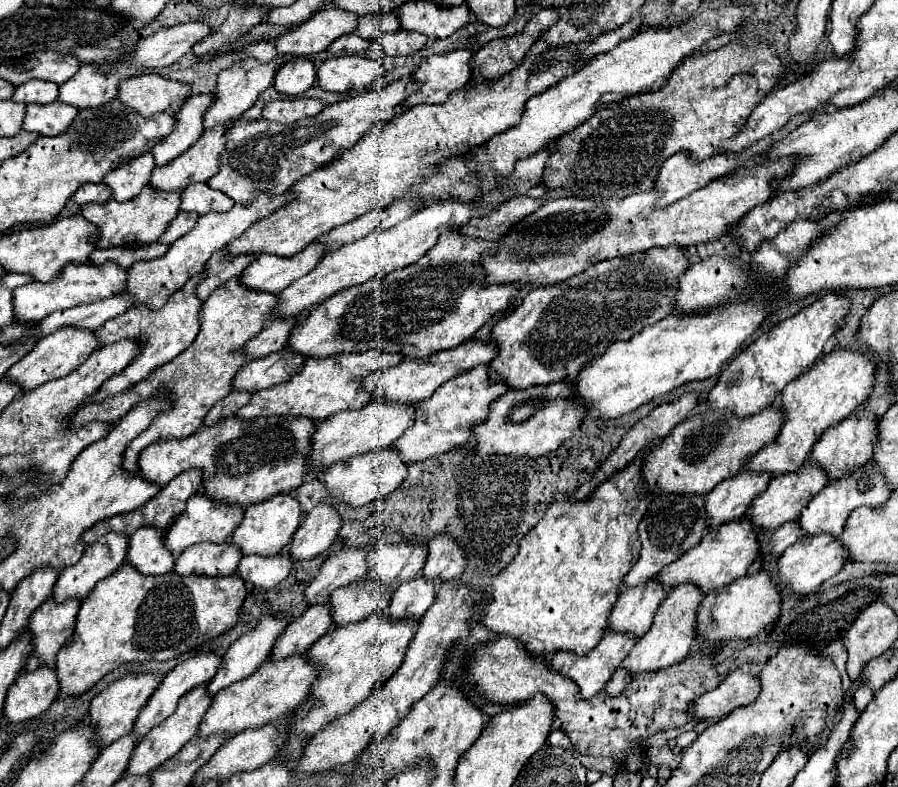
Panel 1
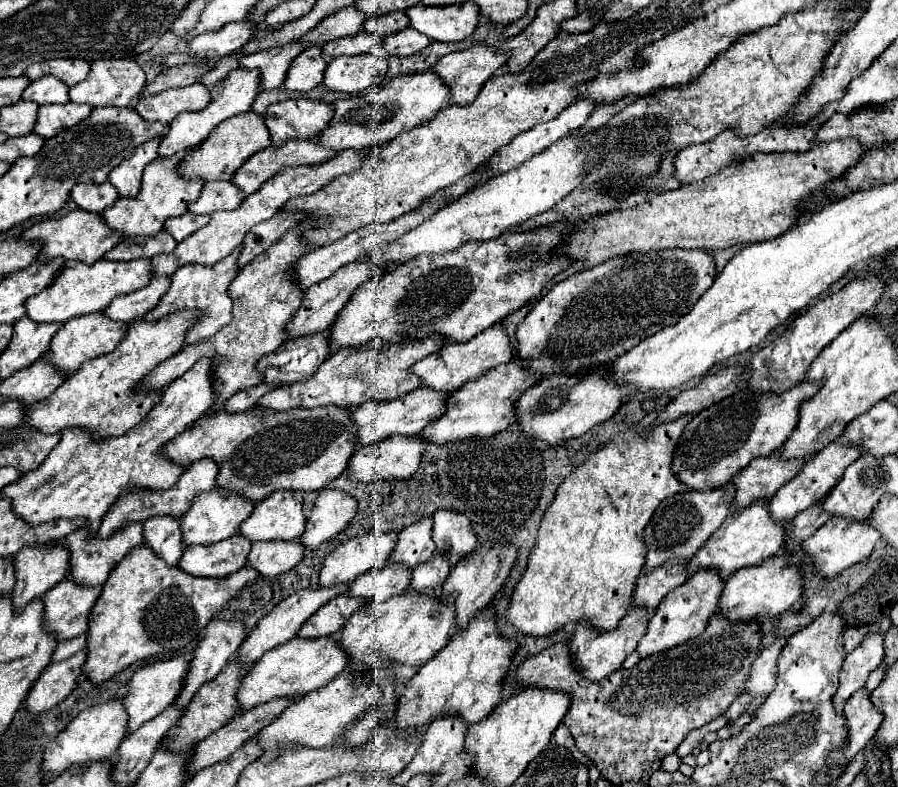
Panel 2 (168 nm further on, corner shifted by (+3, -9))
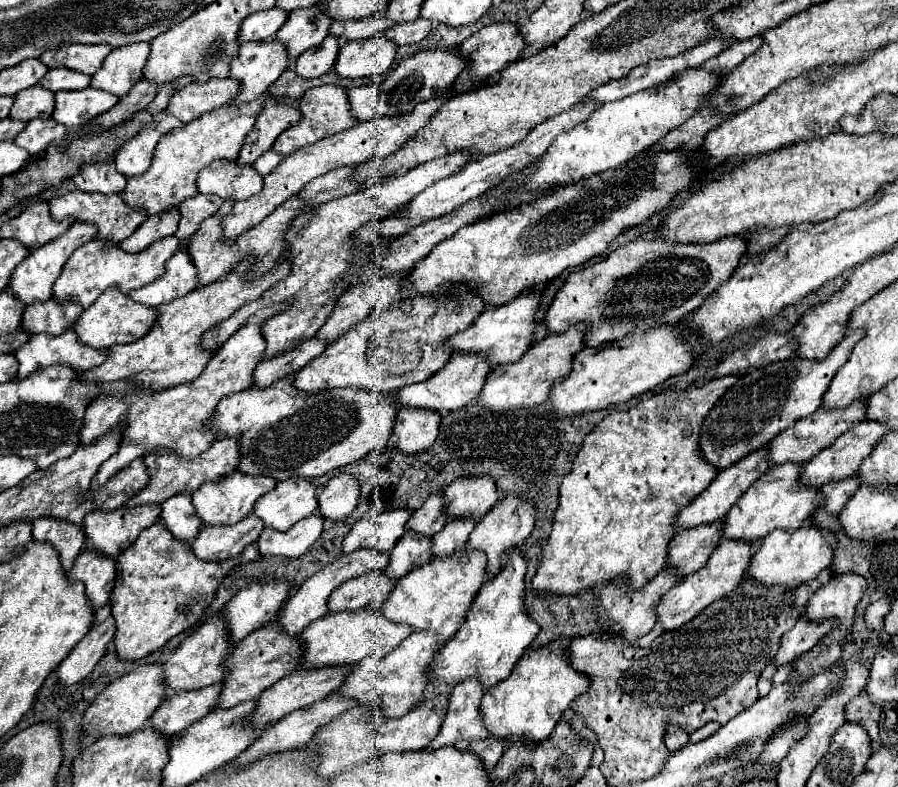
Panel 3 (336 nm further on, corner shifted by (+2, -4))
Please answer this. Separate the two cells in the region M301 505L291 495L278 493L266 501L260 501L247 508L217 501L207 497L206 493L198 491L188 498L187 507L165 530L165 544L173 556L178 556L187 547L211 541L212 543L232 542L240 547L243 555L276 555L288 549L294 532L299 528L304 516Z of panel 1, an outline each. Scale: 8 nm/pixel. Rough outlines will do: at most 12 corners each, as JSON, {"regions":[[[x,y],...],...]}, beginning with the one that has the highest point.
{"regions":[[[198,491],[165,530],[173,556],[231,542],[245,508]],[[284,493],[245,508],[231,542],[243,555],[288,549],[304,516]]]}

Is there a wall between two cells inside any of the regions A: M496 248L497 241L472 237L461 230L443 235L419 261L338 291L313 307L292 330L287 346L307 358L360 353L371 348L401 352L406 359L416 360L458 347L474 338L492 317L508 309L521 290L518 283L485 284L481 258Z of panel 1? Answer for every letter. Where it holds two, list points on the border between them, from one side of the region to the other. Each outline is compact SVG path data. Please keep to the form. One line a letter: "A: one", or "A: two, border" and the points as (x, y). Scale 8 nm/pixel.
A: one

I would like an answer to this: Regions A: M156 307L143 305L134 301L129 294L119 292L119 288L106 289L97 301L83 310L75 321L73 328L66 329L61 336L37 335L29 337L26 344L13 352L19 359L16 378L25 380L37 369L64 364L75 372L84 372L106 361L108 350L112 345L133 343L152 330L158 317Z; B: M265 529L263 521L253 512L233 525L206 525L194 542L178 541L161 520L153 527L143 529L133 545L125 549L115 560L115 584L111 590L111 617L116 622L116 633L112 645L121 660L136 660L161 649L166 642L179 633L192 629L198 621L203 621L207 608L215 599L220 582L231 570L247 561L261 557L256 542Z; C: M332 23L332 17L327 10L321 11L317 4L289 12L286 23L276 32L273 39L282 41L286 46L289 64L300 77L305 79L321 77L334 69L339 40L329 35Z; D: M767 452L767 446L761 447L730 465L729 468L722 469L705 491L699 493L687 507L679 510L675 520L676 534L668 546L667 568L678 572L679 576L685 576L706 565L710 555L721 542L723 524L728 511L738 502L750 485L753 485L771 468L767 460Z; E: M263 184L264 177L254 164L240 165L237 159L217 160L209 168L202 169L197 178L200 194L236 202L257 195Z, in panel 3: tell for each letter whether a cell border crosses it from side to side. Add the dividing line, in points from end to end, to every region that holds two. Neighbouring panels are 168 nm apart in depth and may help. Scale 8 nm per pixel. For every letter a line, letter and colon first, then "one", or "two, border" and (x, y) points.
A: two, border (73, 327), (78, 338), (83, 343), (95, 348), (108, 349)
B: two, border (192, 544), (193, 551), (204, 560), (236, 556), (248, 544), (255, 544)
C: two, border (328, 35), (316, 46), (304, 51), (291, 65)
D: two, border (724, 518), (721, 517), (711, 523), (702, 523), (694, 527), (685, 527), (676, 532)
E: one

